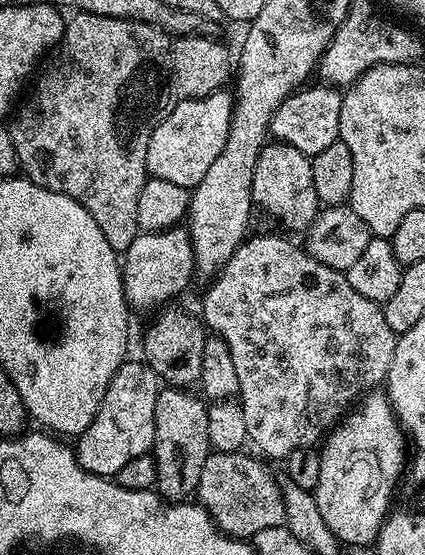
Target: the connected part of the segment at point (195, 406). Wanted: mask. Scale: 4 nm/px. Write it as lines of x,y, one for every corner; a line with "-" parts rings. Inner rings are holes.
171,386
160,389
154,406
155,438
152,455
156,464
155,489
165,501
182,502
196,491
202,467
212,453
208,409
207,403
193,391

